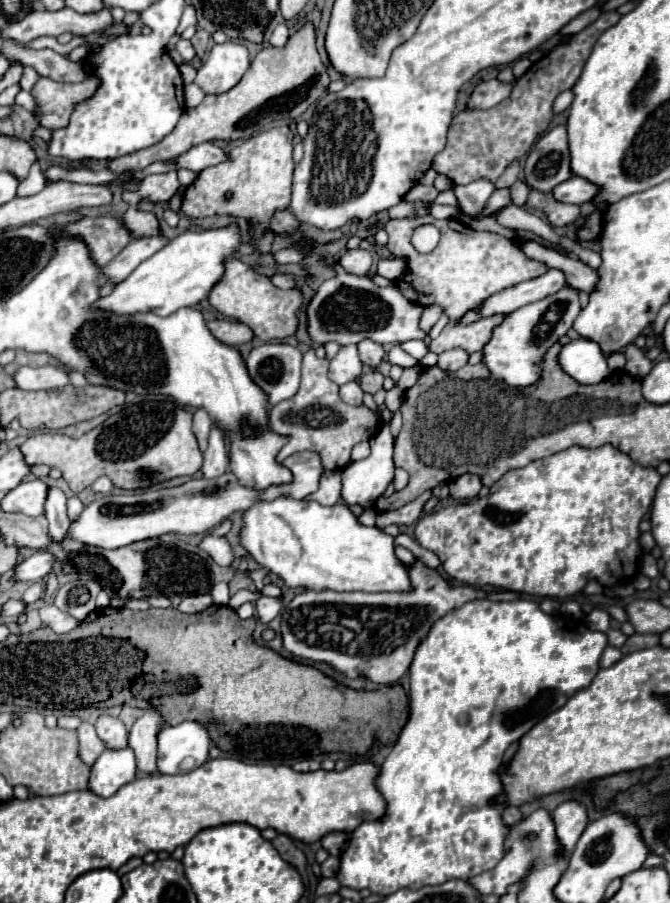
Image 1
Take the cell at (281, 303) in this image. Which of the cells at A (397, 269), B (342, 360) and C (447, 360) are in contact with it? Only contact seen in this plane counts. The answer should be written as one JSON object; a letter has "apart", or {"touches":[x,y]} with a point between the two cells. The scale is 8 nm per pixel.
{"A":"apart","B":"apart","C":"apart"}

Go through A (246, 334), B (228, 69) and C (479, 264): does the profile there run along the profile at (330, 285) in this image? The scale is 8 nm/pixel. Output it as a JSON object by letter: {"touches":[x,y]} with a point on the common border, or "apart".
{"A":"apart","B":"apart","C":{"touches":[397,289]}}

